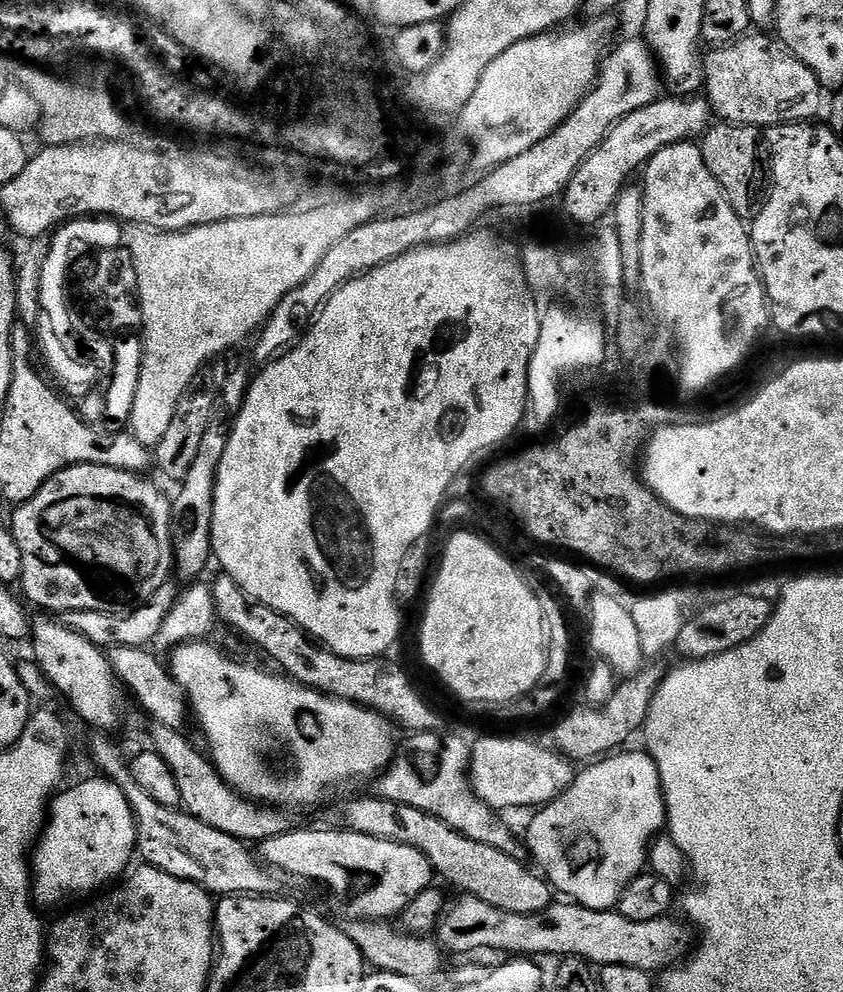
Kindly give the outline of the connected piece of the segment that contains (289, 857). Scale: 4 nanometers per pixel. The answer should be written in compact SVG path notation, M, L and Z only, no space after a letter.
M299 828L263 841L259 845L259 855L263 863L273 869L281 868L300 880L313 880L316 884L325 884L340 899L345 914L352 920L391 921L399 917L400 912L406 910L406 906L414 902L414 898L433 883L432 864L416 848L347 830L315 832L312 828Z

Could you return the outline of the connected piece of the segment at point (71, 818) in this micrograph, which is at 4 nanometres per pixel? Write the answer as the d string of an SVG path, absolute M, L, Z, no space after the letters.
M95 779L84 780L81 784L74 785L73 788L66 789L65 787L57 791L50 801L50 807L46 812L46 823L35 841L34 851L30 856L32 869L30 895L37 905L60 904L67 896L80 896L83 892L97 891L96 893L99 893L105 886L123 877L124 867L131 862L132 856L134 860L134 853L137 851L136 820L132 817L128 800L111 780Z

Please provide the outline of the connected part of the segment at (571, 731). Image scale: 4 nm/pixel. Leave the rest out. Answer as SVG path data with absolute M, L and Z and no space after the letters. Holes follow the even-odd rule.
M644 666L640 671L617 683L616 693L610 702L599 706L583 706L576 708L569 716L564 716L556 724L555 751L561 756L573 761L592 762L603 754L617 751L632 735L639 733L644 727L644 719L652 705L654 694L658 690L662 679L661 669ZM622 744L622 745L619 745Z

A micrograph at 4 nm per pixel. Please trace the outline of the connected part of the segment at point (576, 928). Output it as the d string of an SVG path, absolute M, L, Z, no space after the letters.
M461 895L447 905L434 929L435 939L441 949L448 952L484 952L489 948L492 952L508 952L512 958L541 958L540 956L577 956L587 960L593 966L613 964L614 966L634 966L634 970L642 970L649 974L663 973L681 963L689 955L694 944L694 936L687 923L661 918L659 920L631 920L618 910L599 912L593 908L583 908L575 902L554 902L546 910L534 914L510 914L506 910L498 910L498 906L490 906L490 902L482 902L473 896Z

